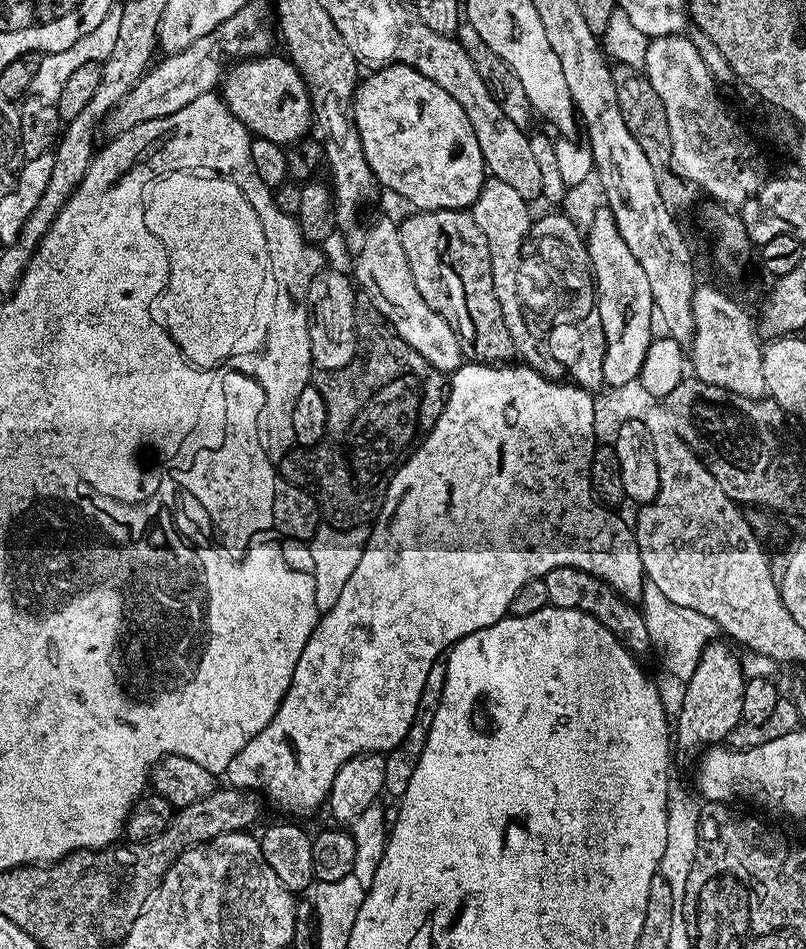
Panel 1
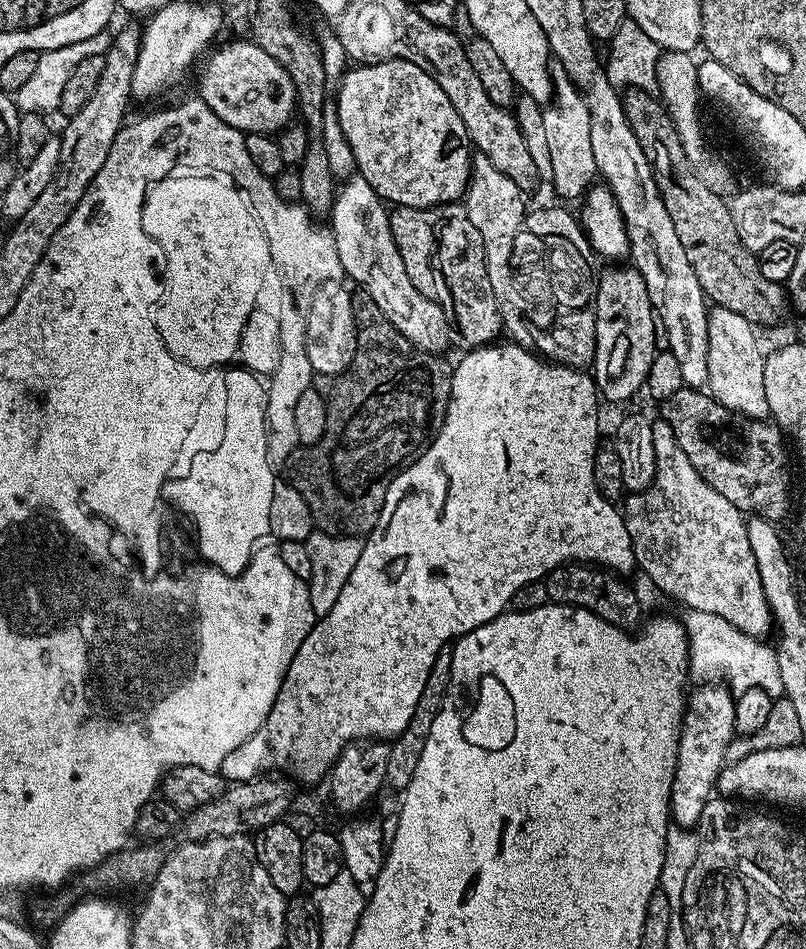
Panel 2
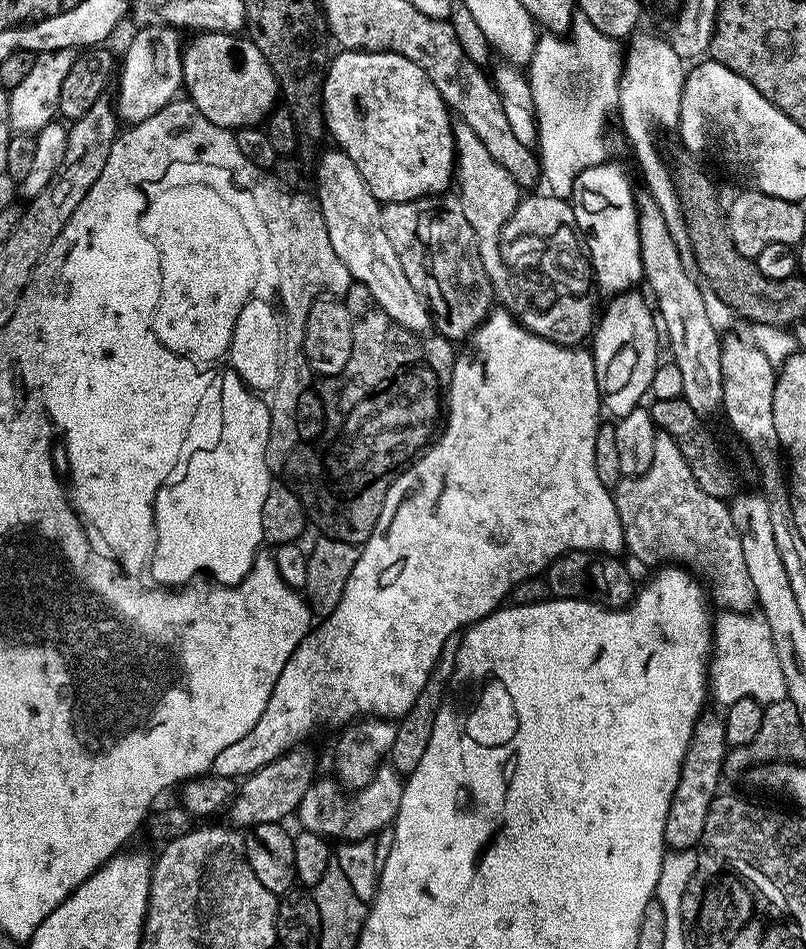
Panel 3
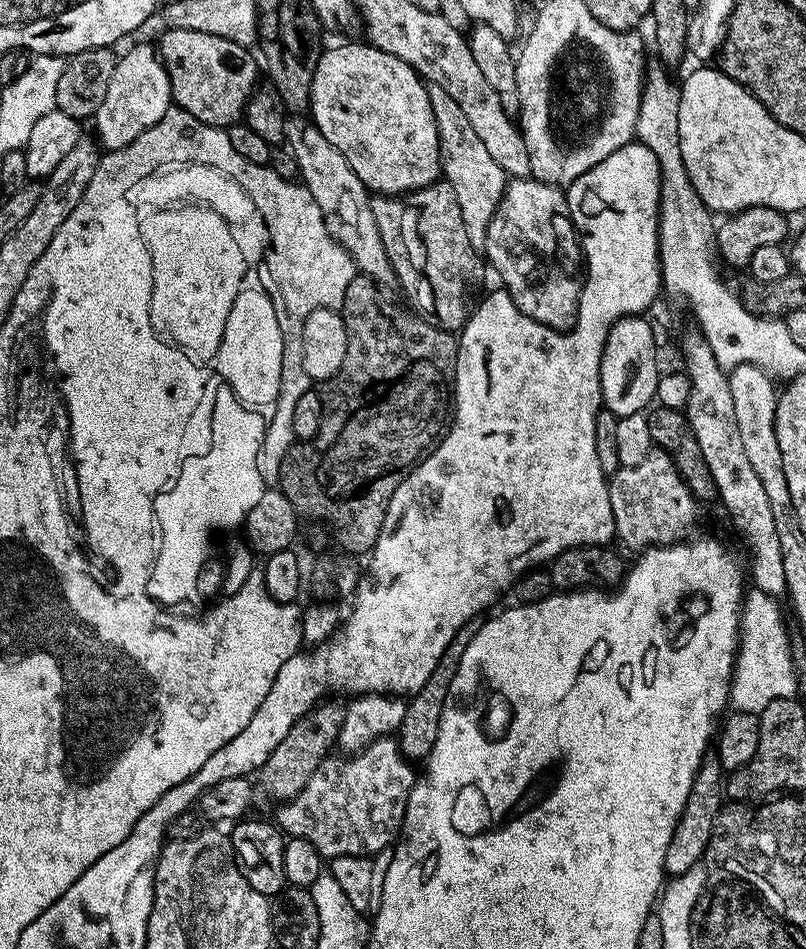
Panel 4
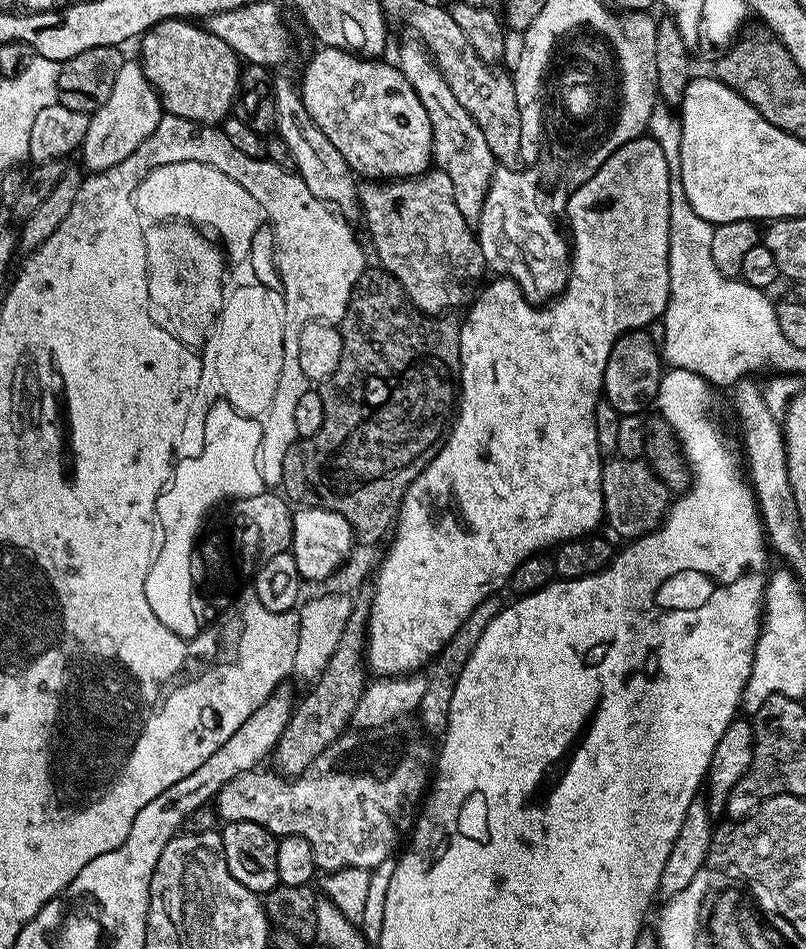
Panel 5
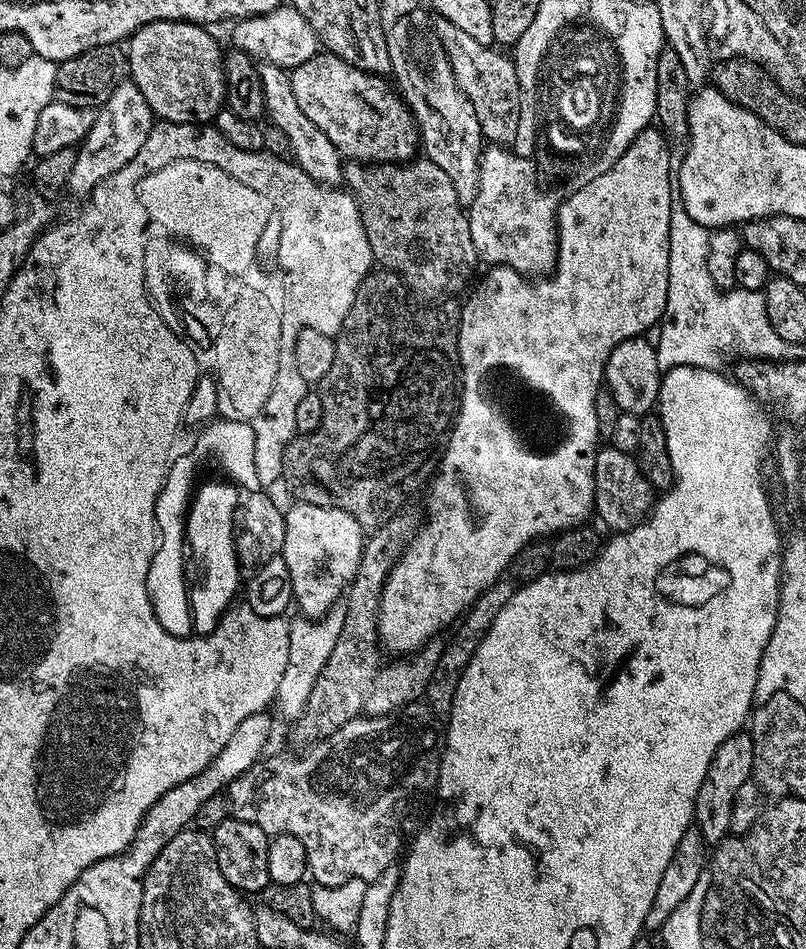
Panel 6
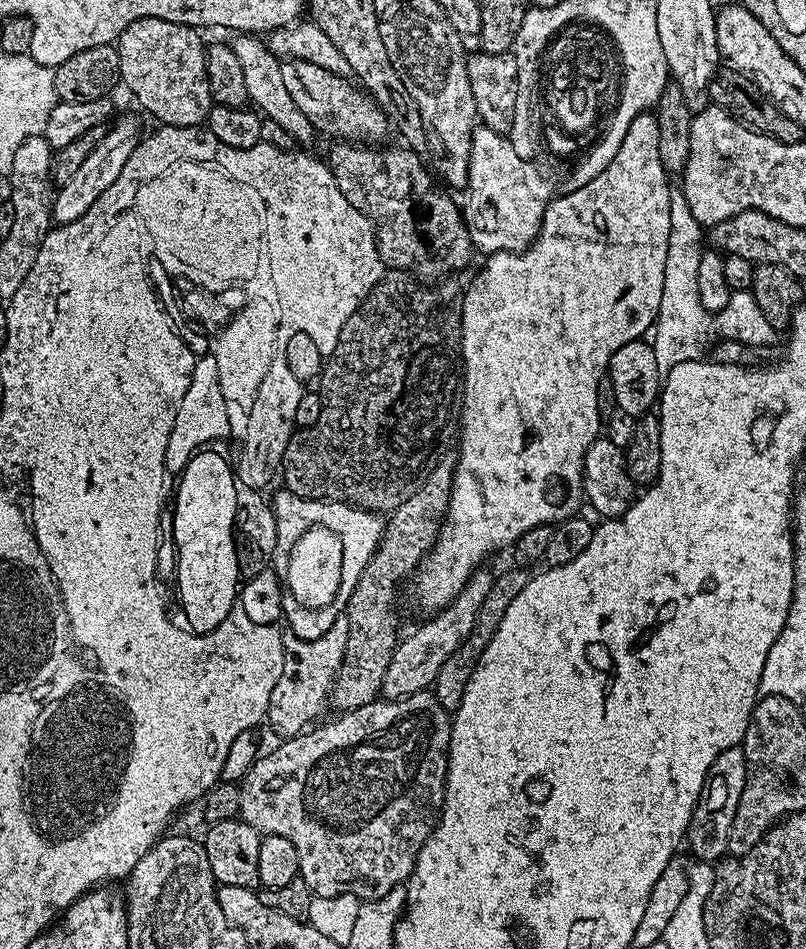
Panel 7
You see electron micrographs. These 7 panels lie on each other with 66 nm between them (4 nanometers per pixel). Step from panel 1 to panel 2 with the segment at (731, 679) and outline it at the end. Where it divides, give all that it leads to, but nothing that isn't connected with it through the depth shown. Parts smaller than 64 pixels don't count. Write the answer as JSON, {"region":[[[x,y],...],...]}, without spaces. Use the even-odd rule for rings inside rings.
{"region":[[[704,682],[699,685],[696,693],[689,695],[684,709],[684,719],[680,721],[680,741],[678,742],[678,758],[676,759],[676,773],[672,783],[672,793],[668,803],[670,820],[675,827],[692,830],[697,827],[702,818],[702,806],[713,799],[717,791],[716,780],[720,771],[726,766],[726,746],[733,736],[737,735],[734,726],[734,706],[736,696],[723,683]]]}

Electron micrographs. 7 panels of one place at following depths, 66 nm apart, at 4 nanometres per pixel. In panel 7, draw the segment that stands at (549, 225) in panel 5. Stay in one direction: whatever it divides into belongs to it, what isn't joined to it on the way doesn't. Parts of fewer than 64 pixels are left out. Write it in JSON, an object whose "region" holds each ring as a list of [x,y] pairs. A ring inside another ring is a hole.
{"region":[[[478,126],[472,132],[468,186],[463,196],[464,224],[468,228],[472,247],[477,253],[523,252],[540,235],[542,218],[548,209],[549,200],[553,199],[554,189],[527,156],[514,150],[511,139],[505,133]]]}

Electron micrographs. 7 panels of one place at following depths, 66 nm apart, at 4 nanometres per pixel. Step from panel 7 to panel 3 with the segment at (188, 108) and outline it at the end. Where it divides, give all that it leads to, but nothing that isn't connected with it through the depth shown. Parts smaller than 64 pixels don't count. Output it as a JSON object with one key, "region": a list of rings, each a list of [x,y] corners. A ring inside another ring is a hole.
{"region":[[[202,32],[193,35],[193,37],[192,41],[188,40],[187,43],[183,45],[183,56],[181,58],[181,72],[184,80],[182,88],[186,93],[187,99],[192,101],[192,105],[194,105],[205,118],[223,128],[235,130],[238,128],[251,128],[259,125],[261,121],[267,117],[268,113],[271,112],[273,108],[277,107],[278,101],[281,99],[280,83],[276,81],[276,76],[270,70],[266,58],[262,58],[262,50],[258,50],[258,46],[254,46],[252,40],[245,38],[243,35],[230,32]]]}

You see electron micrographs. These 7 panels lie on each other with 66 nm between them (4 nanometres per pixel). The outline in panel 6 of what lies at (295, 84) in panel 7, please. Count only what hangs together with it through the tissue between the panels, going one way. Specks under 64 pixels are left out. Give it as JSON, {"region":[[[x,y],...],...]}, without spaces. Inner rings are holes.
{"region":[[[317,54],[291,69],[290,75],[298,106],[334,142],[341,157],[361,164],[395,164],[417,155],[420,133],[416,117],[385,77],[372,76],[331,54]]]}

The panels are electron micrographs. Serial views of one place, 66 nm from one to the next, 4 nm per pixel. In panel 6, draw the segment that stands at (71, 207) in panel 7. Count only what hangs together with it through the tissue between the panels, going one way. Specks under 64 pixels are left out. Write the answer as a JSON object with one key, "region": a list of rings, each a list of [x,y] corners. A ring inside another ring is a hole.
{"region":[[[131,80],[121,81],[103,107],[97,111],[90,134],[78,146],[67,191],[80,196],[79,198],[86,198],[101,182],[122,170],[142,150],[155,123],[155,116],[136,84]]]}

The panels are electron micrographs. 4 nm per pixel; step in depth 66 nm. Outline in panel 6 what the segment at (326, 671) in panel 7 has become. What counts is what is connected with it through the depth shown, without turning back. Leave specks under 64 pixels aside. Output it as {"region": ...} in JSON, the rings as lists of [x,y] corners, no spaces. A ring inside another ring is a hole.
{"region":[[[337,602],[325,616],[299,619],[293,619],[289,623],[290,658],[286,662],[286,674],[282,674],[275,681],[278,694],[274,698],[274,708],[277,708],[288,722],[294,722],[304,713],[310,690],[314,690],[314,682],[318,682],[322,666],[326,666],[326,658],[330,658],[330,650],[334,650],[334,642],[338,642],[338,634],[342,634],[342,622],[346,622],[346,606],[343,602]]]}

